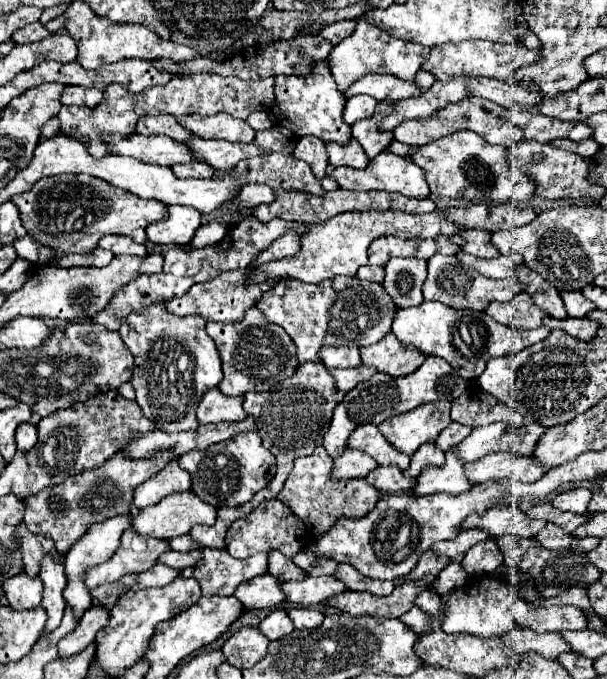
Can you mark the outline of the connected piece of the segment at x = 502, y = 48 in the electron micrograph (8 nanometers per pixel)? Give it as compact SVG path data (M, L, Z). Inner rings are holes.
M465 40L457 44L441 44L433 46L429 58L421 66L431 72L437 80L451 80L455 76L487 76L497 80L507 80L515 70L523 66L531 66L539 60L541 48L529 50L523 44L497 44L489 40Z

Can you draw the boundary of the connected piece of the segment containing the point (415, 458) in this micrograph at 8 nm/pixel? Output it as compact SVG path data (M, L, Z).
M423 444L413 456L411 456L411 464L407 470L403 470L403 474L407 478L415 478L421 474L421 470L425 466L441 466L445 462L445 454L441 450L435 448L435 444Z

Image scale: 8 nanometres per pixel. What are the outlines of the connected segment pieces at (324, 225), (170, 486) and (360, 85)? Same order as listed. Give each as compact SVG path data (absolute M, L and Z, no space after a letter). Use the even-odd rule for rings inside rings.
M397 210L343 212L327 222L309 224L307 228L309 230L301 236L301 250L295 256L257 266L253 270L253 276L249 276L249 282L259 284L259 282L277 280L277 278L297 278L303 282L317 284L317 282L333 278L337 274L355 276L357 268L367 264L369 244L379 236L395 234L395 236L405 236L405 238L437 238L439 234L453 236L463 230L461 226L455 226L453 222L445 220L445 216L441 216L441 212L437 212L437 210L433 214L407 214L407 212L397 212Z
M171 460L163 470L153 474L147 482L143 482L135 490L133 504L139 510L143 510L147 506L157 504L159 500L163 500L165 496L169 496L173 492L187 492L187 490L191 490L191 476L189 476L189 472L181 470L177 460Z
M375 74L375 76L365 76L361 80L357 80L347 92L345 96L357 96L357 94L369 94L375 100L383 100L383 98L391 98L391 100L403 100L403 98L411 98L411 96L421 96L421 90L417 88L415 82L407 82L401 80L397 76L391 74Z

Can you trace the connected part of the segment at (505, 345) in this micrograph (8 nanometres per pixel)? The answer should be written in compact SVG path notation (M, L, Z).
M423 302L413 308L401 308L393 320L393 334L403 344L413 344L425 354L445 358L451 368L465 380L475 380L485 370L489 358L511 356L523 348L541 342L549 336L549 328L541 326L535 330L515 330L497 324L491 316L477 310L453 310L441 302Z

